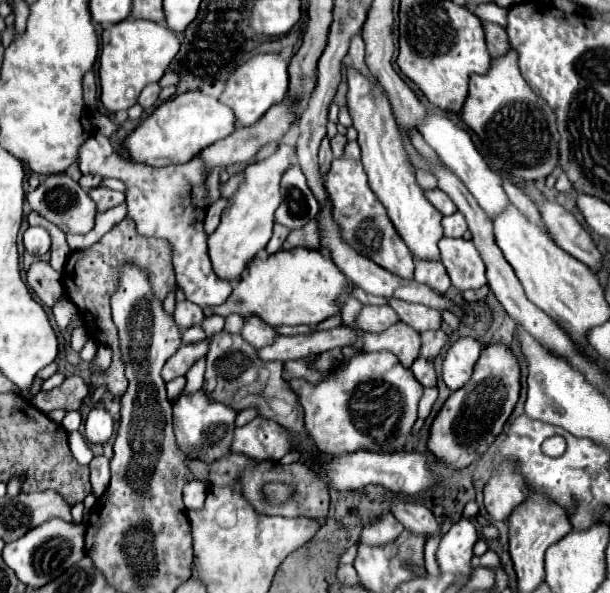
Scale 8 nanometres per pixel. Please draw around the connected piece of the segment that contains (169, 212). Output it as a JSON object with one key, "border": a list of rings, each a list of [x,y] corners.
{"border":[[[95,134],[83,142],[79,148],[79,168],[83,174],[95,172],[105,178],[119,178],[127,186],[127,216],[135,220],[139,234],[165,238],[175,250],[175,274],[177,284],[185,292],[187,300],[203,306],[219,306],[231,294],[231,284],[219,280],[213,272],[209,252],[207,252],[207,236],[203,230],[203,220],[207,212],[205,202],[205,178],[203,160],[195,156],[187,164],[153,168],[145,164],[127,164],[113,150],[111,142],[103,134]]]}

